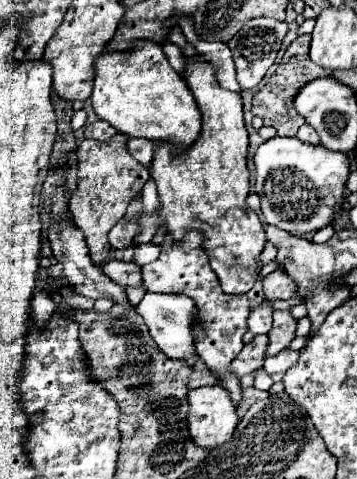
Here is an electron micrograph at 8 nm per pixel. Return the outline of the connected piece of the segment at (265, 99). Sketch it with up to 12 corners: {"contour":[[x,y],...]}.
{"contour":[[298,36],[276,72],[254,94],[252,114],[278,136],[296,136],[304,118],[292,108],[302,84],[330,76],[308,58]]}

